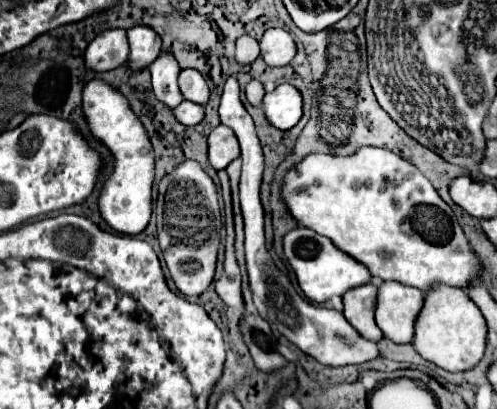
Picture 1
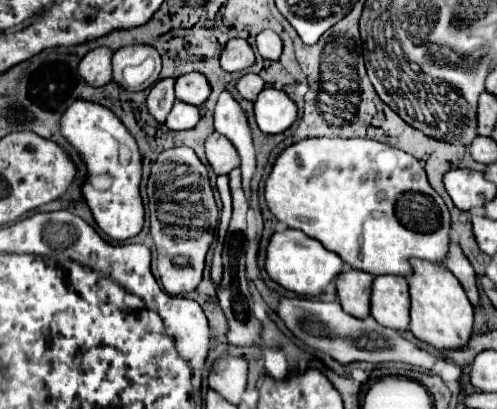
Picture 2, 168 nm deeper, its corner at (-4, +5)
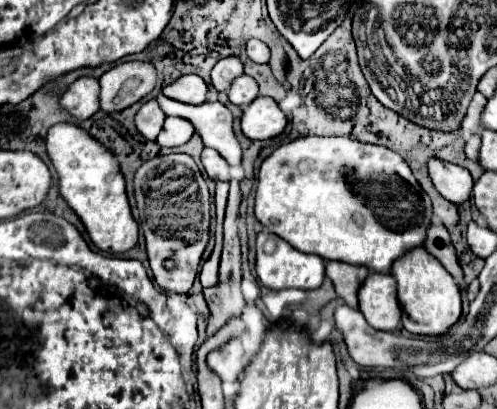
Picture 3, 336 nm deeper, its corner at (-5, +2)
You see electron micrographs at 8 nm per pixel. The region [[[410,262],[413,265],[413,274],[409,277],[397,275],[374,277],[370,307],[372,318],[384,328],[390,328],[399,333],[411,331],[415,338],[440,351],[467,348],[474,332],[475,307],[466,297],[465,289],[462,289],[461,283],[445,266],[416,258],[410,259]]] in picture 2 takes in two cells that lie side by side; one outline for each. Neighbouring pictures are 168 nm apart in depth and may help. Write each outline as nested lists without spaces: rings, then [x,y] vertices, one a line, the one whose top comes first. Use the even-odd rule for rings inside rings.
[[[410,259],[413,274],[406,277],[410,295],[410,324],[408,331],[415,338],[426,342],[437,350],[457,350],[467,348],[473,334],[475,307],[466,297],[461,283],[447,267],[433,262]]]
[[[376,276],[371,289],[371,316],[376,322],[403,333],[410,324],[410,295],[406,277]]]

